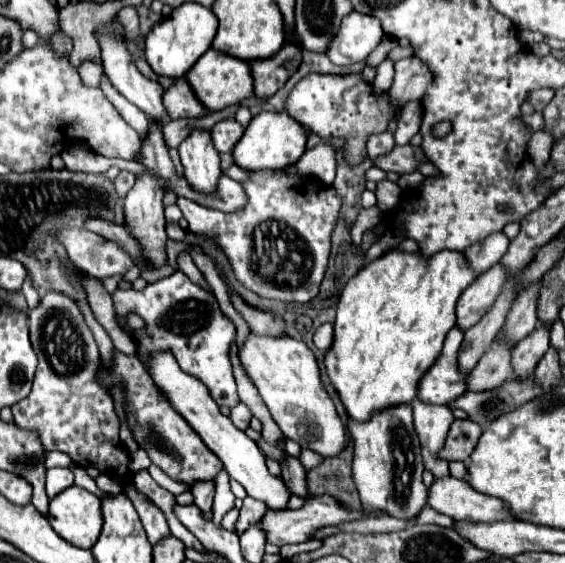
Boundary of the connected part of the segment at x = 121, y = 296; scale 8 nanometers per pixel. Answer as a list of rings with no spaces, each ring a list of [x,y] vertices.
[[[178,270],[168,278],[146,284],[144,290],[134,290],[134,288],[116,290],[112,294],[112,300],[114,300],[116,320],[122,328],[126,328],[126,316],[130,312],[138,314],[146,324],[142,330],[132,332],[136,354],[144,366],[146,366],[146,354],[156,350],[170,350],[180,368],[186,374],[198,378],[208,388],[216,404],[230,408],[238,404],[236,382],[232,376],[232,364],[228,356],[230,344],[234,342],[236,336],[236,328],[232,320],[222,314],[214,294],[192,284],[188,276]]]

